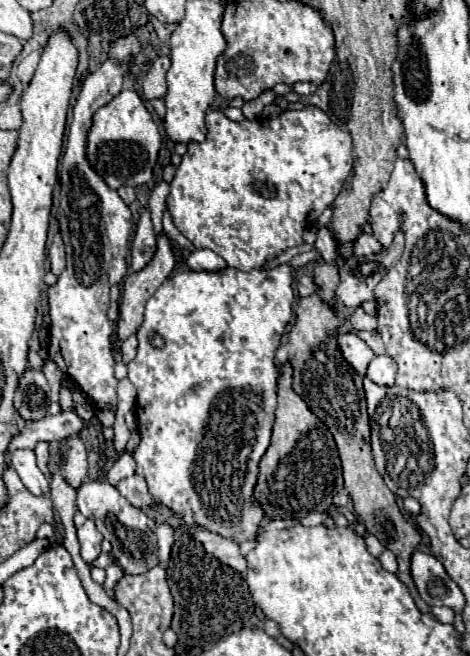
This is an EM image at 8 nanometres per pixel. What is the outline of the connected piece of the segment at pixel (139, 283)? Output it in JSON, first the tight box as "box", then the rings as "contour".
{"box":[118,232,176,340],"contour":[[[166,232],[158,234],[158,248],[154,258],[138,272],[132,272],[124,278],[122,284],[122,300],[120,300],[120,318],[118,318],[118,338],[126,340],[136,334],[140,328],[144,306],[158,290],[158,286],[170,276],[176,258],[170,246],[170,238]]]}

